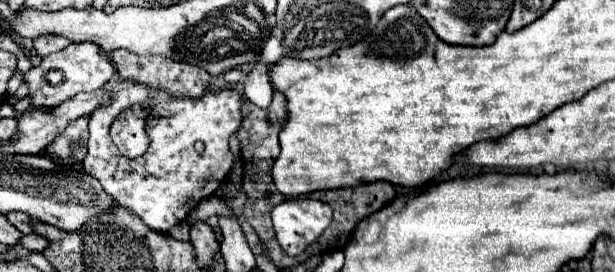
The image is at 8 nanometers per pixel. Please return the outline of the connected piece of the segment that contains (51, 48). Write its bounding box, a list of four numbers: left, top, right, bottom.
[34,33,70,57]

